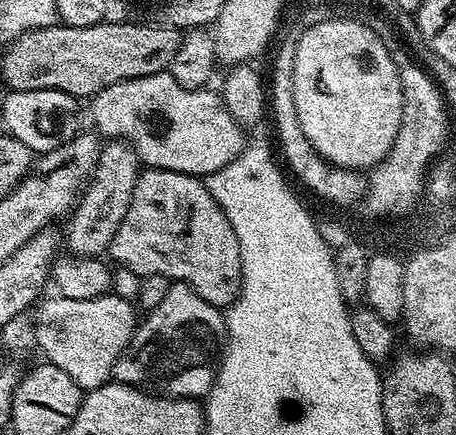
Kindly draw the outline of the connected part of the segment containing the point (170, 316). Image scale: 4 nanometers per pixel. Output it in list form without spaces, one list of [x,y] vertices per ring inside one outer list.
[[[179,282],[169,283],[159,306],[143,317],[132,343],[114,362],[115,383],[151,390],[162,396],[204,398],[212,389],[226,347],[226,316],[202,294]]]

